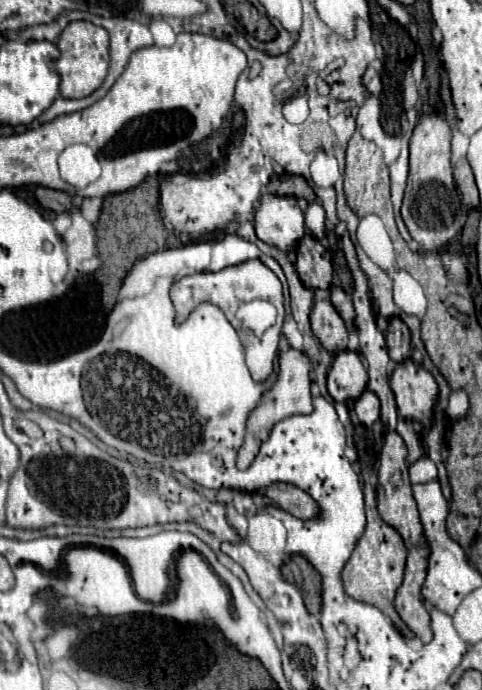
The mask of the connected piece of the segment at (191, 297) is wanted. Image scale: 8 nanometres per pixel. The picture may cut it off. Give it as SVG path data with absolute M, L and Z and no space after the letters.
M248 259L240 265L232 265L232 267L224 267L216 273L196 273L190 277L182 277L178 281L172 283L170 287L170 299L174 303L174 311L176 311L176 323L182 323L200 303L214 303L218 305L226 319L232 323L232 327L242 335L242 327L240 321L236 319L236 311L240 307L240 303L246 301L254 301L254 299L262 299L272 303L278 309L278 321L282 325L284 321L284 297L282 297L282 283L280 279L260 261L260 259Z

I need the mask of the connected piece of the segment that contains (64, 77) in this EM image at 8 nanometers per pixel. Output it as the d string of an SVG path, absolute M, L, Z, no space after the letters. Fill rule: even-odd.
M70 21L58 41L56 47L60 49L60 59L54 71L60 75L60 95L66 99L82 99L96 91L108 71L108 33L106 29L90 23L90 21Z

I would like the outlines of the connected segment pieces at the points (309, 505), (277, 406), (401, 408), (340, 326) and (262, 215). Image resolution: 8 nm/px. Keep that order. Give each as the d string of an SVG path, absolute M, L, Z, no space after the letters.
M272 483L272 487L266 487L262 493L274 505L280 505L280 509L288 511L298 519L312 519L318 515L316 501L308 493L300 491L290 483Z
M288 349L284 353L280 353L280 375L274 383L274 387L264 393L260 405L250 413L250 419L248 419L248 429L246 429L246 437L244 437L244 443L238 451L238 469L248 469L250 463L254 461L254 457L258 455L258 449L260 445L268 439L272 427L290 417L290 415L306 415L306 413L312 413L312 395L310 395L310 359L302 353L302 351L296 351L296 349Z
M406 359L392 371L390 387L394 391L400 417L412 417L424 427L430 427L432 407L438 397L438 385L434 377L422 365Z
M328 299L316 301L312 305L310 325L312 325L312 331L318 337L320 345L330 355L336 355L336 353L346 349L346 343L348 343L346 325L344 325L342 317L338 315L338 311L334 309L334 305Z
M262 195L254 213L254 229L262 241L282 251L296 249L296 243L306 235L304 211L298 199L290 195Z

